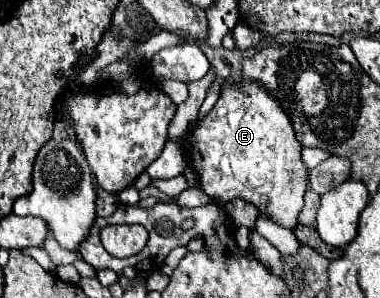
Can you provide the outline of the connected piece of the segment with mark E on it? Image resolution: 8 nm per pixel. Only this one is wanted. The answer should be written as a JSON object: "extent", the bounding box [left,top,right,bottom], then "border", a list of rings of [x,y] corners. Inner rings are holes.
{"extent":[180,81,308,231],"border":[[[242,81],[234,85],[224,83],[216,105],[208,111],[206,117],[196,121],[196,129],[190,129],[180,145],[186,163],[192,167],[202,183],[202,191],[216,203],[244,199],[256,205],[260,215],[272,219],[274,223],[280,223],[280,227],[286,227],[288,231],[296,229],[298,215],[304,207],[304,193],[308,191],[308,169],[300,159],[302,145],[296,139],[288,113],[280,107],[280,103],[264,85],[256,81]]]}

